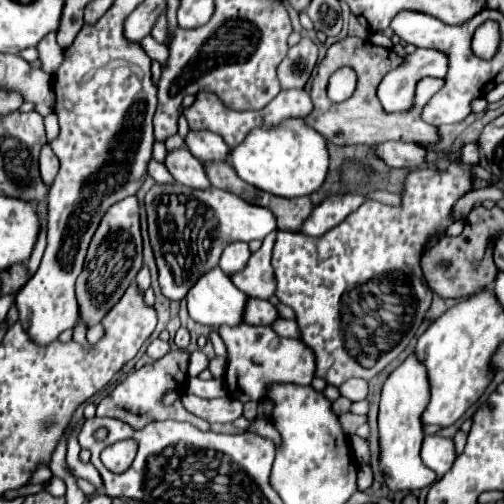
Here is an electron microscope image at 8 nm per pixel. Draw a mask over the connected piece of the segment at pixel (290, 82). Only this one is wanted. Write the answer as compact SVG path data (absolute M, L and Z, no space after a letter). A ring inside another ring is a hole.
M302 37L300 43L288 51L286 59L278 67L280 87L282 89L304 87L316 65L316 59L318 59L316 45L308 37Z

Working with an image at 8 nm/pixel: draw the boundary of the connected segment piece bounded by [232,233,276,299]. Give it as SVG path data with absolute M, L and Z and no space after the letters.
M276 233L268 235L264 239L262 247L256 253L252 253L248 267L244 267L244 271L232 275L232 283L240 291L244 291L248 297L270 299L276 293L276 277L274 277L274 269L270 265L274 239L276 239Z

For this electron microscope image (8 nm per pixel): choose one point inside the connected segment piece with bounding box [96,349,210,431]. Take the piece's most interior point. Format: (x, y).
(136, 400)

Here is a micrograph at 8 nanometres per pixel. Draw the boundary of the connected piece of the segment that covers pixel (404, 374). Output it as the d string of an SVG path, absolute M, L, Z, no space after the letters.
M410 353L400 367L396 367L382 387L378 429L380 429L380 467L384 471L384 483L392 491L414 491L424 489L436 481L436 473L428 469L420 459L422 449L422 413L430 401L430 379L426 365Z

